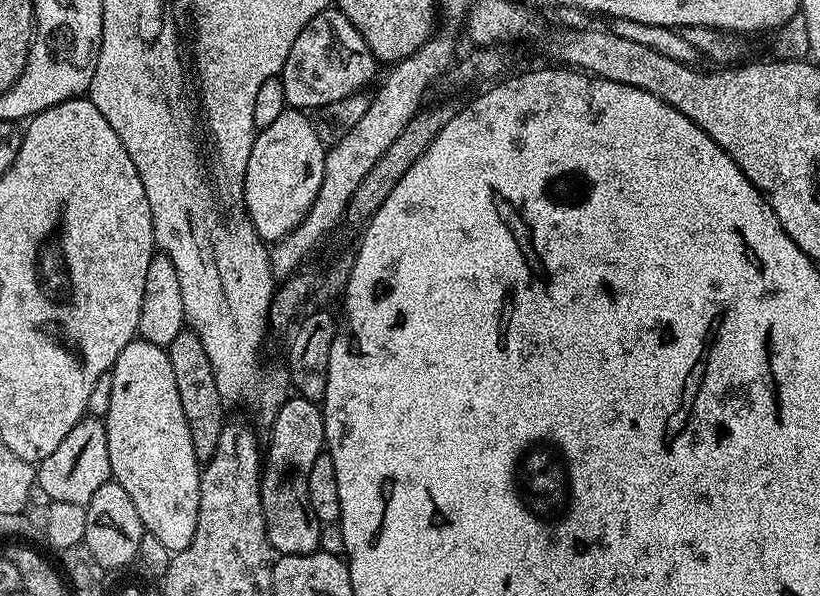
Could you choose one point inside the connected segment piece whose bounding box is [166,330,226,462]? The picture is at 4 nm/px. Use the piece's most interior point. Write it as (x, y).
(197, 388)

